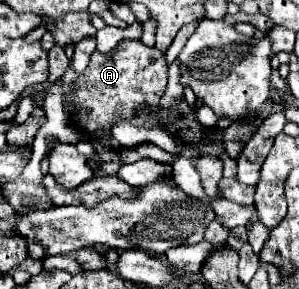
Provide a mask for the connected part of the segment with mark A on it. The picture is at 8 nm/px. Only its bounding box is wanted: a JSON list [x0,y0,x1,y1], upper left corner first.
[60,40,254,206]

